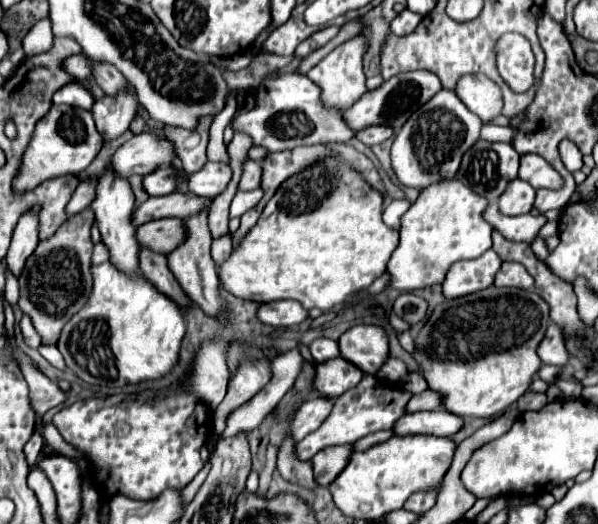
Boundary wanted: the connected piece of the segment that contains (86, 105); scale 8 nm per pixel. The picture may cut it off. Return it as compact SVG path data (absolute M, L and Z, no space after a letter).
M67 83L61 89L55 91L53 95L53 103L65 103L71 107L81 107L81 109L91 109L93 107L93 97L89 91L85 91L85 87L81 83Z

